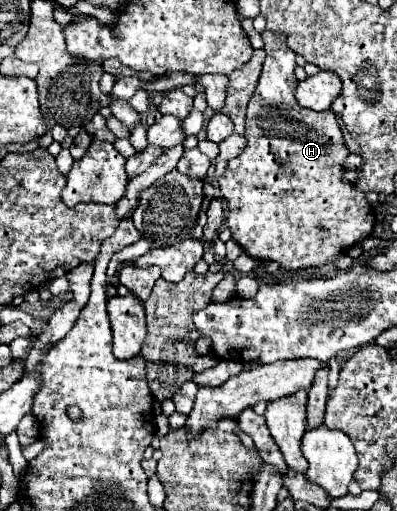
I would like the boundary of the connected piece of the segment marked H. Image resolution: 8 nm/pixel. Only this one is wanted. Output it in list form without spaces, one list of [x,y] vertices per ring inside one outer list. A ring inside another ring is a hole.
[[[268,29],[262,33],[264,39],[264,49],[266,49],[266,59],[264,59],[264,69],[260,75],[260,81],[256,85],[256,93],[250,99],[248,105],[248,113],[246,113],[246,147],[244,151],[228,163],[228,171],[224,177],[220,177],[220,195],[226,199],[228,205],[228,227],[232,231],[232,239],[254,259],[262,259],[262,261],[276,261],[280,263],[280,269],[284,271],[296,271],[296,269],[306,269],[306,267],[322,267],[328,261],[334,261],[340,253],[352,249],[356,243],[360,243],[364,237],[372,235],[374,229],[374,221],[376,221],[376,213],[372,209],[372,205],[366,201],[366,195],[362,191],[358,191],[354,187],[354,183],[348,183],[342,179],[342,175],[346,173],[344,169],[344,161],[350,155],[346,143],[344,143],[344,135],[342,135],[342,127],[336,121],[336,115],[332,111],[312,111],[312,109],[304,109],[298,105],[294,91],[296,91],[296,77],[294,77],[294,69],[296,69],[296,53],[286,45],[286,35],[282,33],[270,33]]]

